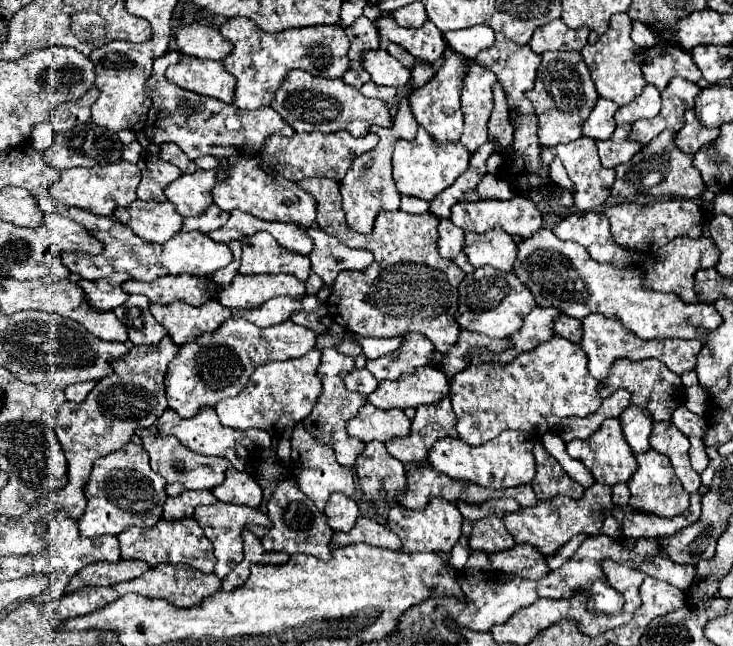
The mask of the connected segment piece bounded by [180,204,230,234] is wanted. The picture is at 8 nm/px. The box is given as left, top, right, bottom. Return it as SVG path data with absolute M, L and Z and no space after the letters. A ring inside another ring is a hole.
M210 204L208 210L202 214L202 216L192 216L192 218L184 218L184 224L182 224L182 230L180 232L190 232L190 230L200 230L204 234L208 232L214 232L218 228L222 228L228 220L228 212L220 210L216 204Z

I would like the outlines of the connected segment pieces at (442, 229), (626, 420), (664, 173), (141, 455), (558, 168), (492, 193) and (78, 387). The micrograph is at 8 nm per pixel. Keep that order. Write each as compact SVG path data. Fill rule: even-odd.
M442 220L438 227L439 238L437 241L439 254L446 259L452 260L466 272L474 272L474 268L468 264L466 256L460 252L464 246L464 230L454 226L450 220ZM454 246L454 248L452 248Z
M628 406L622 416L620 416L624 440L632 448L632 452L646 452L650 448L648 436L652 428L652 416L650 412L638 408L638 406Z
M662 132L648 146L644 146L630 162L618 164L614 170L616 170L616 180L612 186L612 198L624 202L652 202L658 198L694 200L704 192L702 178L698 170L692 166L692 156L680 152L674 146L674 132Z
M126 444L120 450L98 458L84 488L88 506L82 518L78 518L80 534L88 538L96 538L102 534L118 536L130 526L154 526L162 518L162 504L166 502L164 486L166 480L150 468L148 454L142 446Z
M554 158L554 162L550 164L550 178L552 178L556 184L560 184L560 186L568 186L568 190L572 188L570 178L568 178L568 174L566 174L566 170L562 168L562 162L560 162L558 158Z
M486 174L478 182L476 192L484 200L508 200L508 198L516 196L514 190L512 190L512 186L506 180L502 180L500 176L496 176L496 174Z
M82 382L82 384L72 384L70 388L66 388L64 390L64 394L66 394L66 398L70 400L70 402L82 402L84 398L86 398L86 394L94 388L94 384L96 382Z

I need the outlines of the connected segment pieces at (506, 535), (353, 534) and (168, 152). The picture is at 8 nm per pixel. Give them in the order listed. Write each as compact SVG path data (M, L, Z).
M490 516L472 522L468 544L472 550L500 552L500 550L510 550L514 546L514 538L510 536L510 532L506 532L500 516Z
M360 516L350 532L334 532L330 546L340 548L346 544L356 544L356 542L366 542L372 546L382 546L390 550L402 550L402 544L396 534L392 534L386 526L378 524L372 518Z
M160 144L160 154L162 160L178 166L182 172L196 172L196 164L176 146L176 144Z

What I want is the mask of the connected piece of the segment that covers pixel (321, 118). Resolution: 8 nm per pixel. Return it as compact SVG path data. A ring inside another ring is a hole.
M294 70L286 74L270 106L296 130L296 132L338 132L346 130L352 136L364 136L372 124L390 126L390 112L382 100L366 98L360 90L348 86L344 80L316 78L310 72Z

